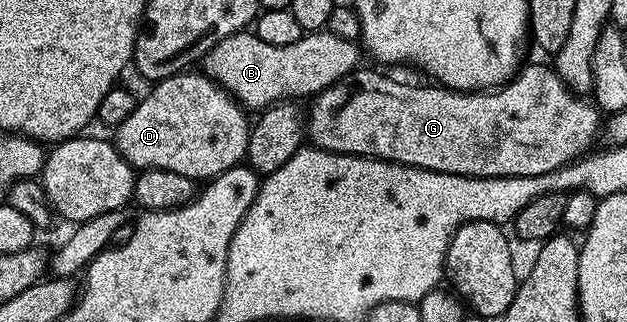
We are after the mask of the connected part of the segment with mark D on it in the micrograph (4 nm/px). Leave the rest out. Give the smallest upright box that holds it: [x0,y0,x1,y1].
[115,69,250,181]

